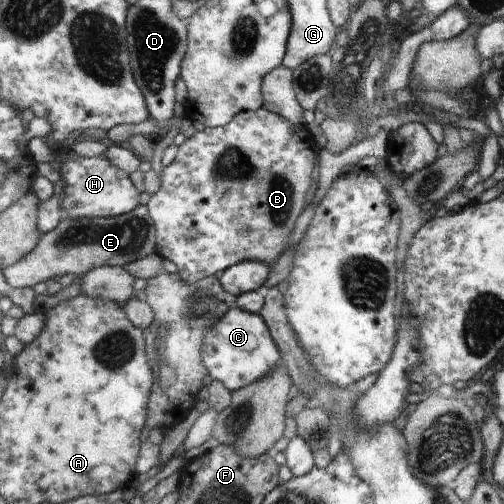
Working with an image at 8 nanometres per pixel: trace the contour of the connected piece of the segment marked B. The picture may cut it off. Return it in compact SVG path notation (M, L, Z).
M264 106L255 111L239 112L234 116L232 122L224 126L206 127L202 131L196 131L191 138L187 138L178 147L174 160L163 168L160 175L160 188L158 188L158 192L151 194L150 200L148 200L148 212L156 232L155 252L162 259L172 262L177 267L179 277L189 283L195 283L213 275L220 275L223 271L227 271L230 267L241 262L261 261L270 264L270 266L272 263L276 263L276 260L280 257L280 252L286 246L286 240L288 240L290 232L292 232L294 220L302 212L304 196L306 196L308 186L312 182L310 176L312 176L312 170L314 170L316 154L314 154L314 150L312 150L308 141L300 142L300 140L312 140L312 136L310 139L310 134L308 134L308 129L300 125L292 126L290 120L286 120L284 116L280 116L278 113L270 112Z

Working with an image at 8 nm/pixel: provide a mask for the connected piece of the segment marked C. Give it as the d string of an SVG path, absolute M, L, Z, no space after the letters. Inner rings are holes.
M235 307L205 335L204 364L209 370L208 378L222 382L232 392L266 379L284 364L284 358L264 318Z

